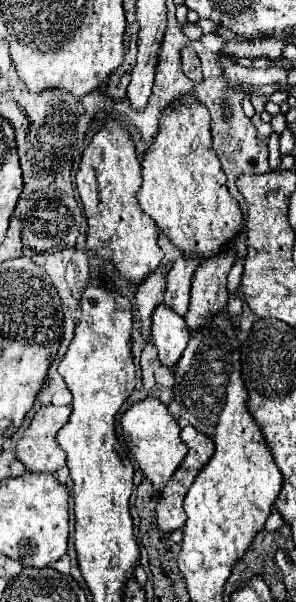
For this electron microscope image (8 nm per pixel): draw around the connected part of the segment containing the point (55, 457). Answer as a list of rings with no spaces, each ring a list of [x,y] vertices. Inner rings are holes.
[[[46,405],[40,407],[24,437],[16,445],[16,457],[24,463],[28,471],[54,473],[66,465],[66,453],[56,443],[56,433],[66,425],[70,417],[70,407]]]

